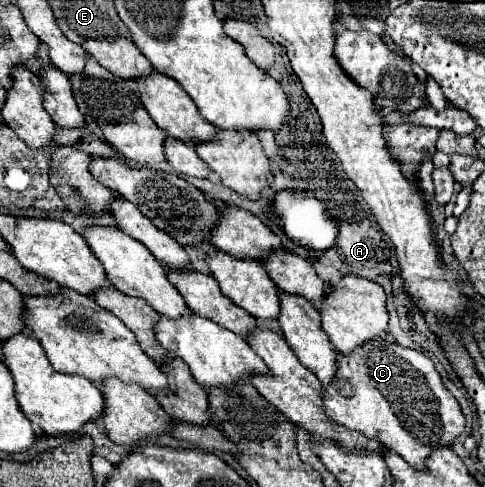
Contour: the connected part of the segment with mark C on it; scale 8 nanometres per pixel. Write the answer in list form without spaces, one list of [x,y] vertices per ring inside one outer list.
[[[391,335],[387,339],[365,343],[363,347],[353,351],[353,355],[339,355],[337,375],[331,381],[331,385],[323,391],[323,401],[325,401],[325,413],[335,423],[351,431],[359,431],[369,439],[377,439],[389,451],[395,451],[407,463],[411,463],[421,471],[425,471],[427,467],[425,461],[433,453],[433,449],[451,447],[453,441],[465,429],[465,415],[461,413],[457,399],[443,385],[443,379],[435,371],[433,361],[419,351],[411,351],[397,345]]]

